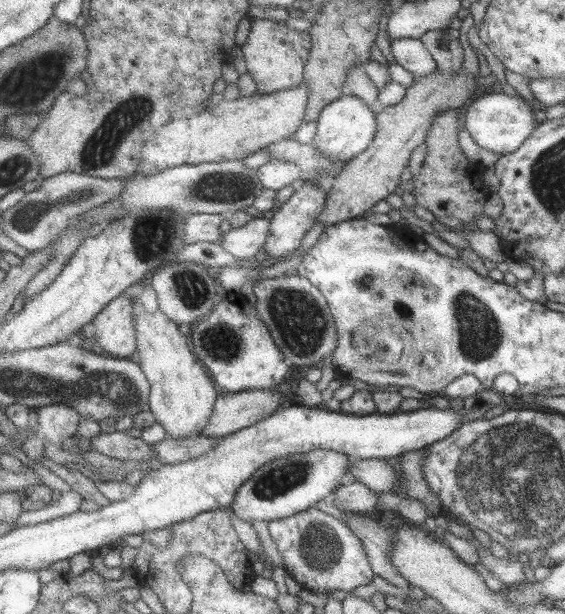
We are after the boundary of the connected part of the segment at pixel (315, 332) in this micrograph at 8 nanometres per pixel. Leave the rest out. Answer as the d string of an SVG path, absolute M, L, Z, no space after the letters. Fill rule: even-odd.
M283 273L280 277L271 279L260 278L254 281L253 290L259 317L270 330L274 344L292 365L304 368L319 367L323 357L331 357L337 345L335 322L323 294L319 293L301 273Z

